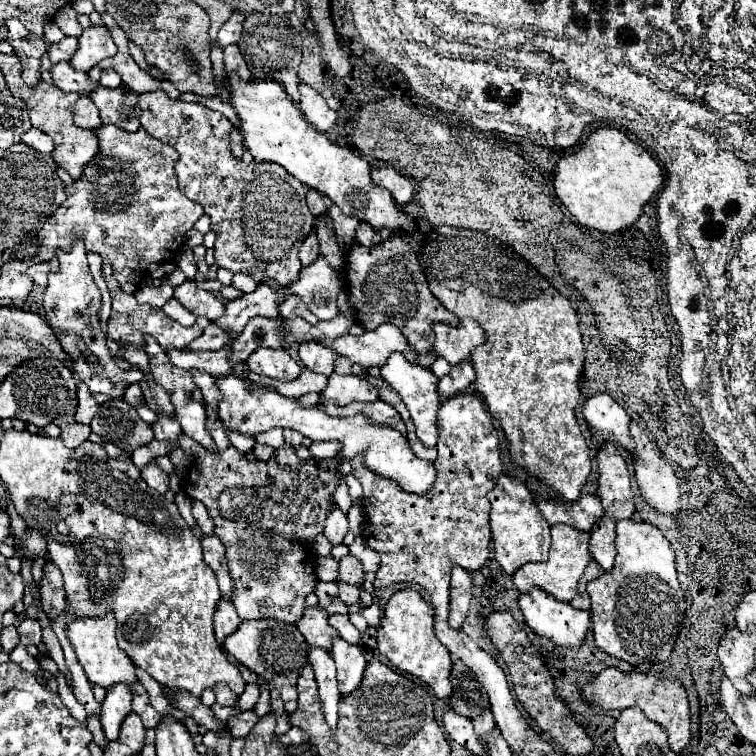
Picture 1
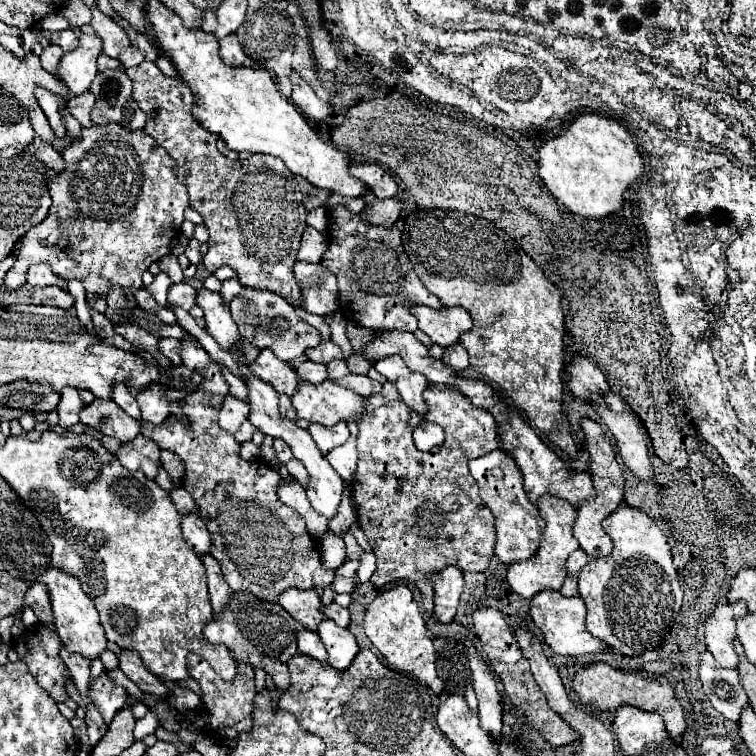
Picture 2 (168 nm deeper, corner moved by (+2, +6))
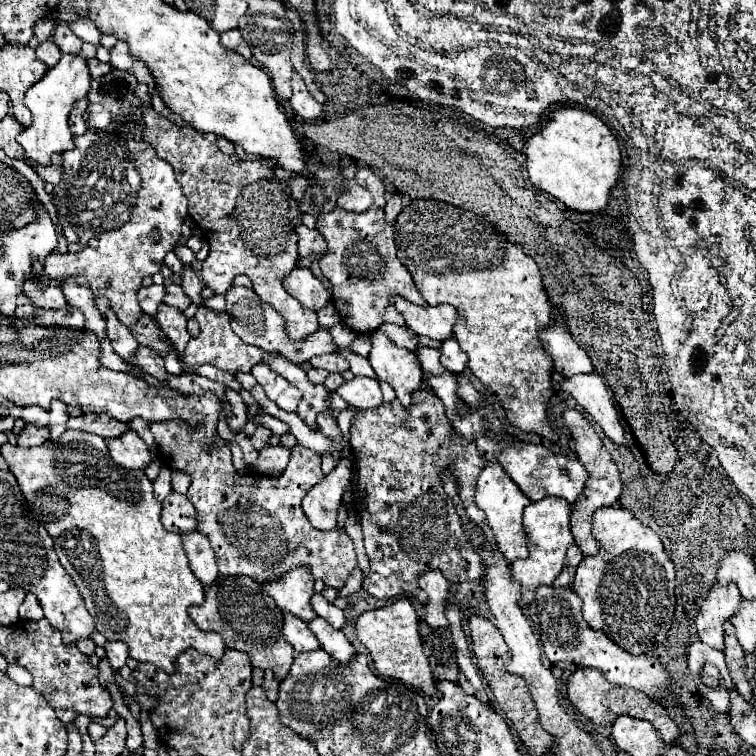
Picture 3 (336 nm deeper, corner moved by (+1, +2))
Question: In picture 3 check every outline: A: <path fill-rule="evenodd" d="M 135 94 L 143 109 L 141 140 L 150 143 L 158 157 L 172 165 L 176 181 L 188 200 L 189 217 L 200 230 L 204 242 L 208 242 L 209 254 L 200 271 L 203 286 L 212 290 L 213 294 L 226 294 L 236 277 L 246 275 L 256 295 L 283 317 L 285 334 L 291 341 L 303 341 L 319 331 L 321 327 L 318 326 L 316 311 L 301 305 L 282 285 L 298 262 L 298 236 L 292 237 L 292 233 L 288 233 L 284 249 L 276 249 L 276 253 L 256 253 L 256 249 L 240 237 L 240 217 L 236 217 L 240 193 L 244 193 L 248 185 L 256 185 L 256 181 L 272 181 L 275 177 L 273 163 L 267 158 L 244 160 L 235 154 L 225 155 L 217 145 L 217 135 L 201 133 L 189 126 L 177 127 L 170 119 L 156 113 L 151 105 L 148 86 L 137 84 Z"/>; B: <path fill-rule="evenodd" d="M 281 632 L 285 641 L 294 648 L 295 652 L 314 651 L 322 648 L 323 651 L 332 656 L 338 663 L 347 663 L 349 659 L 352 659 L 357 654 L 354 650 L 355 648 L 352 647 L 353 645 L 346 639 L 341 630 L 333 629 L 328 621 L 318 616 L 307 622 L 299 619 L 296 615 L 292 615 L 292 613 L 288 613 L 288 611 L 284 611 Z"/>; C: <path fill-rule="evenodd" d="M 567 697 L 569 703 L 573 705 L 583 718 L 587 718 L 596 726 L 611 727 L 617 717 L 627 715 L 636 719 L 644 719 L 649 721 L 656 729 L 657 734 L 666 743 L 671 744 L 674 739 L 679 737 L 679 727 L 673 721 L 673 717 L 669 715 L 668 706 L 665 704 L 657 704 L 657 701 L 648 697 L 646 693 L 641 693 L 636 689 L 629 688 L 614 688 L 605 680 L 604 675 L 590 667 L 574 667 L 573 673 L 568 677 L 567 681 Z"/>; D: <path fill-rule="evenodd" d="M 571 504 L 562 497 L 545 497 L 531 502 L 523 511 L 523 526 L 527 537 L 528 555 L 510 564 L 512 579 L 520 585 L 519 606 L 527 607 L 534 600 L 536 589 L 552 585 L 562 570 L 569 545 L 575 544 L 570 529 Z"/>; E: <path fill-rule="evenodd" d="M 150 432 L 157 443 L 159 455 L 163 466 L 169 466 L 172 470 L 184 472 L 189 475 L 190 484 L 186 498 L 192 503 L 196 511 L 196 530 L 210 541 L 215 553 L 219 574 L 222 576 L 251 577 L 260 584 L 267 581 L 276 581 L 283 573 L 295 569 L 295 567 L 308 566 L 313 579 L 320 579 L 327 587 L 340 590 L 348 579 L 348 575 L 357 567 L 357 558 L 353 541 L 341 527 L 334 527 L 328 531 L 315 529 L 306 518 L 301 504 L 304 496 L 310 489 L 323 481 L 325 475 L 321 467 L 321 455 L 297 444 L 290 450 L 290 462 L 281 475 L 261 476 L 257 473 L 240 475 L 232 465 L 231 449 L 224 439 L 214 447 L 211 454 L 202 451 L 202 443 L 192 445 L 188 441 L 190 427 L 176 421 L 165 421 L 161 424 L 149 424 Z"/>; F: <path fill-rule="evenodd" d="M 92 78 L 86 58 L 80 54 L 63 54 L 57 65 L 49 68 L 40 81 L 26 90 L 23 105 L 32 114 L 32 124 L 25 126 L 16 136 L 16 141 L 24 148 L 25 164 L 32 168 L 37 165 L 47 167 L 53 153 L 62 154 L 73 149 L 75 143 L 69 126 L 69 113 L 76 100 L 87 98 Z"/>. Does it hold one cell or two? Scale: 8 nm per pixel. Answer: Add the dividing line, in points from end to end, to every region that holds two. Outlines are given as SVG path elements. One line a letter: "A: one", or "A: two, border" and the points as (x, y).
A: one
B: two, border (307, 622), (307, 626), (320, 647)
C: one
D: one
E: one
F: one

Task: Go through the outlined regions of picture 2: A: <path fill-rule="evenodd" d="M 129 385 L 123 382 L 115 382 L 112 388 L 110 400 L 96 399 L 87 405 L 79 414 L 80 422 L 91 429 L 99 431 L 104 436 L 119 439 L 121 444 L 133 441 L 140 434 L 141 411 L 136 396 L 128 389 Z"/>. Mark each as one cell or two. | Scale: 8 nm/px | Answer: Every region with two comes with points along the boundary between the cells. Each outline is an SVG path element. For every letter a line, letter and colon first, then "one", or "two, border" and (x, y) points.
A: two, border (111, 399), (128, 414), (139, 420)

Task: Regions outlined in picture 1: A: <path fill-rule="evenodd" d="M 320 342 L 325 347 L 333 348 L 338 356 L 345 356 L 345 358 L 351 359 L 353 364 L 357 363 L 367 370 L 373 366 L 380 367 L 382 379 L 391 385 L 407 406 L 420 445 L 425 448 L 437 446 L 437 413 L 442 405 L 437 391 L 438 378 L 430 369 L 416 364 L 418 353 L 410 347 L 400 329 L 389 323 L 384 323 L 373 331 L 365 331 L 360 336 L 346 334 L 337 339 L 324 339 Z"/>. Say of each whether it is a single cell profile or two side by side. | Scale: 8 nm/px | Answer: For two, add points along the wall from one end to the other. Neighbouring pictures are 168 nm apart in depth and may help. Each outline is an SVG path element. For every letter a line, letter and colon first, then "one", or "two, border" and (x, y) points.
A: two, border (415, 364), (396, 351), (380, 367)

